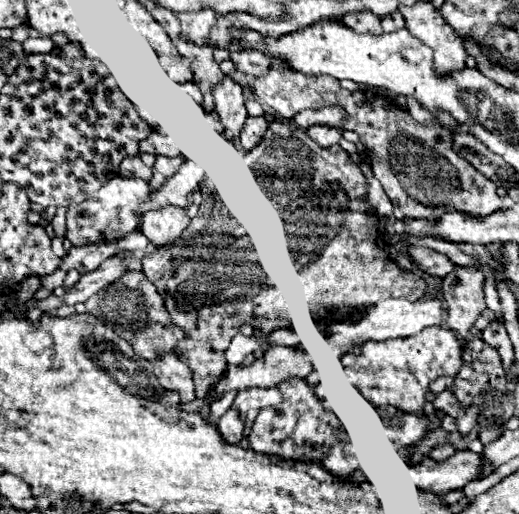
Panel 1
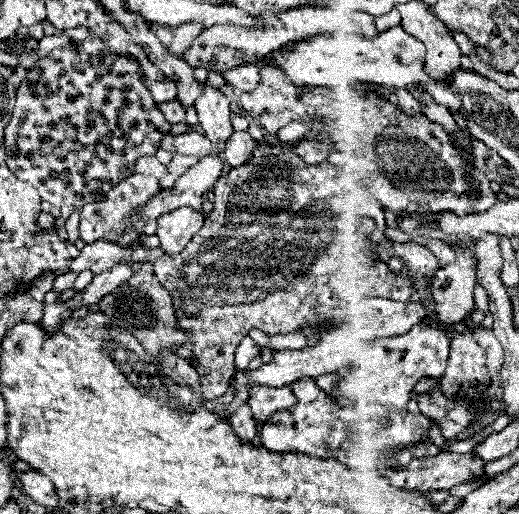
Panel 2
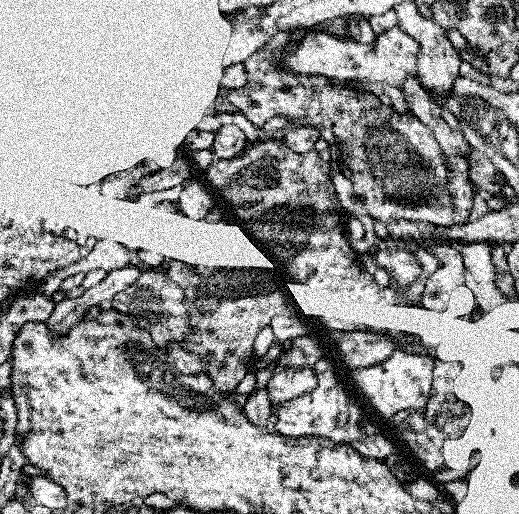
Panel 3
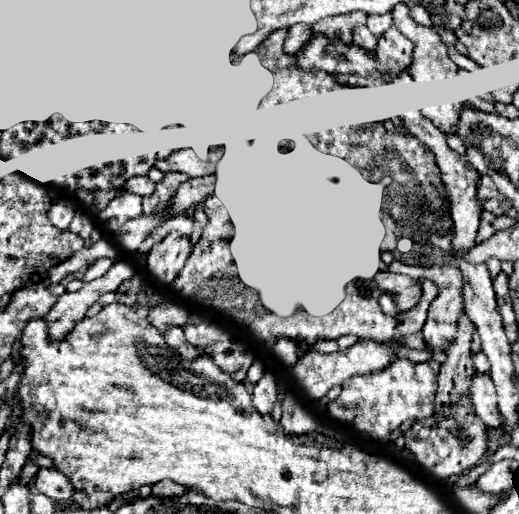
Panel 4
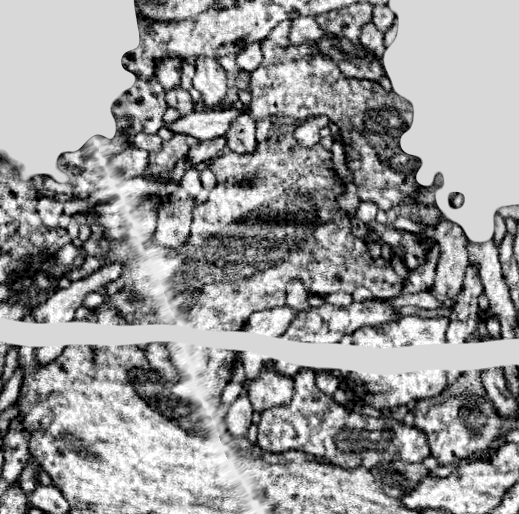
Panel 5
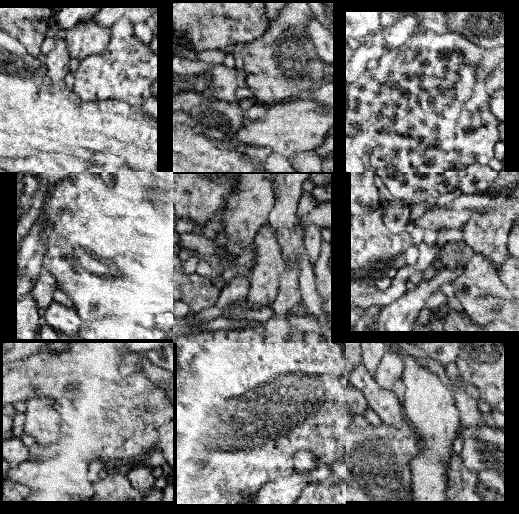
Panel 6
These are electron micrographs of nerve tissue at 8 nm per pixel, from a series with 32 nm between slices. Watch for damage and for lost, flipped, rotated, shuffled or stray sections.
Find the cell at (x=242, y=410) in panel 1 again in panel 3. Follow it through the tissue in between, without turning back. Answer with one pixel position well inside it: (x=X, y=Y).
(x=283, y=387)

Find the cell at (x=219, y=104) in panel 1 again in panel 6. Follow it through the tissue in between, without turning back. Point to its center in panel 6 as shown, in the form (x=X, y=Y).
(x=42, y=420)

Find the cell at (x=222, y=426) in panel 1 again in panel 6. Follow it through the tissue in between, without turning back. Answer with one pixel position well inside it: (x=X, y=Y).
(x=58, y=61)

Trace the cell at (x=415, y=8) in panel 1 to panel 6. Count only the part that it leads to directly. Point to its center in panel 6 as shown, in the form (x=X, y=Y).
(x=430, y=405)

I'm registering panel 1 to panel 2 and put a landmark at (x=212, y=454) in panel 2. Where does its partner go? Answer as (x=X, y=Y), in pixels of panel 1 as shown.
(x=200, y=453)

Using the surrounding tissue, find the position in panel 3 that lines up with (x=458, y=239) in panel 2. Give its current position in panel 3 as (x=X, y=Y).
(x=447, y=247)

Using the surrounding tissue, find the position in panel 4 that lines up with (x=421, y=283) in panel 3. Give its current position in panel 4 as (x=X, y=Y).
(x=423, y=307)

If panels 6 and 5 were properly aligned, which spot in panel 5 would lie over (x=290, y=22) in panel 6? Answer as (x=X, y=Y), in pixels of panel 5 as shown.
(x=471, y=377)

